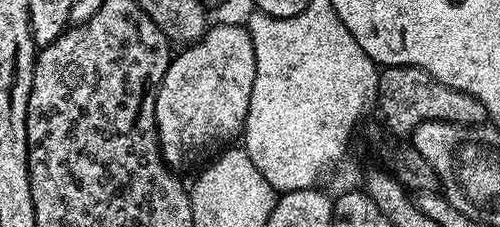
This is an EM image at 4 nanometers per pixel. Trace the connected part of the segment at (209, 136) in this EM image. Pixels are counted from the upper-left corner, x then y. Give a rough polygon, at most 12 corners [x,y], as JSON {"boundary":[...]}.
{"boundary":[[210,26],[170,58],[155,105],[173,169],[244,132],[255,49]]}

